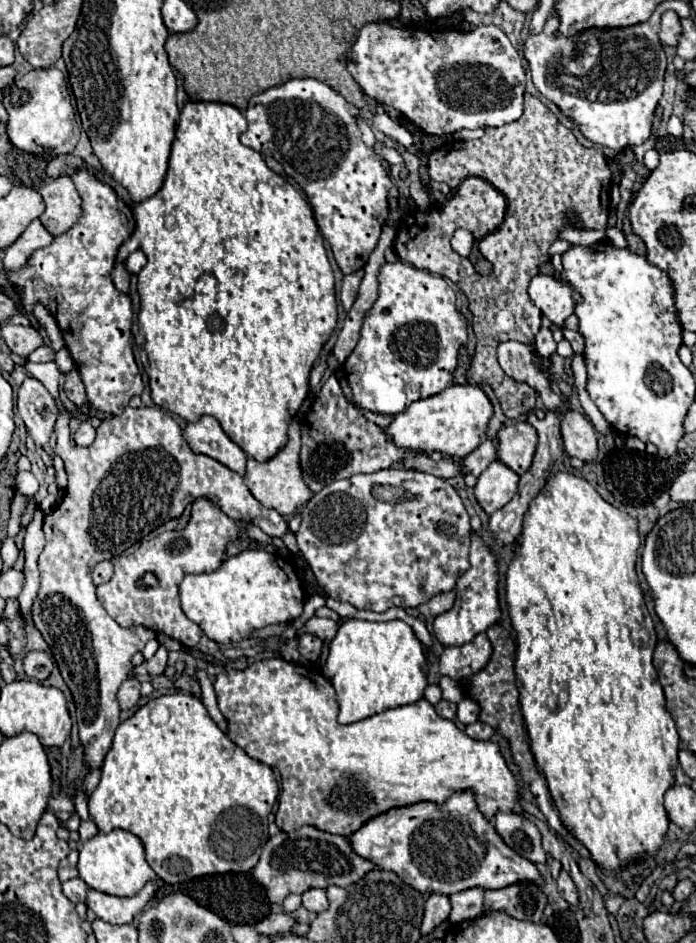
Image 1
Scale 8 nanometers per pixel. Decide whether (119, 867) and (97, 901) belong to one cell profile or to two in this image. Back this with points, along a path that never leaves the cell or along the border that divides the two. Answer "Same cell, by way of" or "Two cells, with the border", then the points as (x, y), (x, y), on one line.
Two cells, with the border (89, 889), (96, 889), (96, 891), (102, 891), (102, 893), (108, 893), (108, 895), (113, 896), (131, 897), (139, 893), (146, 883), (158, 881)

